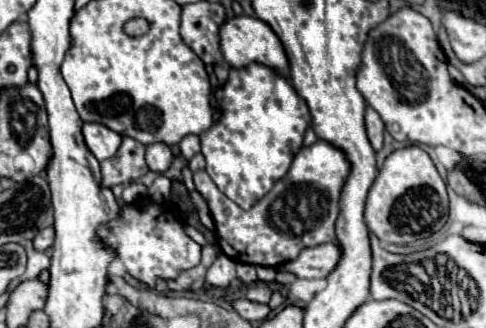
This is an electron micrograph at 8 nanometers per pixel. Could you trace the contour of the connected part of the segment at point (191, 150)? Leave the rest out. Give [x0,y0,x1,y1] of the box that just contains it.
[180,135,200,161]

